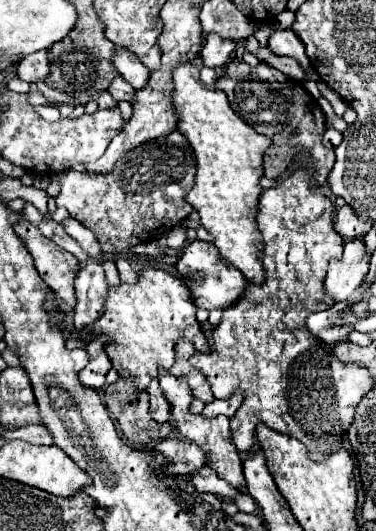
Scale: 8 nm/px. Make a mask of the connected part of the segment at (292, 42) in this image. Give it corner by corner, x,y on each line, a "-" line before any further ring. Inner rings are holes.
277,30
277,32
273,32
271,38
269,38
267,48
273,54
277,54
277,56
291,56
291,58
295,58
301,64
303,72
311,70
311,62
309,62
307,54
305,54
303,42
295,36
295,32
291,32
291,30

